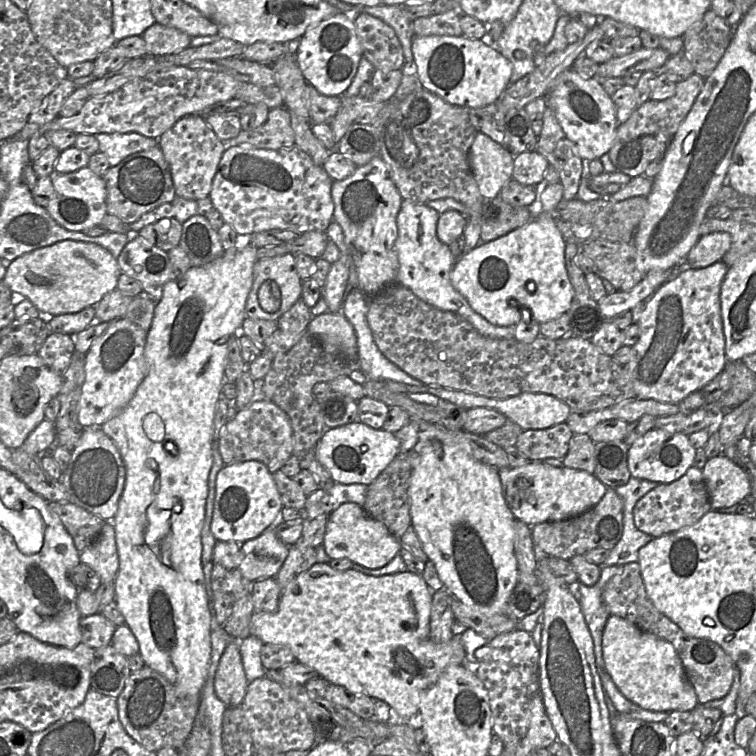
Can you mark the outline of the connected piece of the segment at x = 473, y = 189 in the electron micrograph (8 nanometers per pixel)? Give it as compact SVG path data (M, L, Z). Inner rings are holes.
M421 88L403 99L393 95L385 102L373 124L380 140L380 156L403 199L426 204L432 200L452 198L467 208L464 254L481 242L484 199L468 162L469 149L478 133L470 121L469 110L449 104Z

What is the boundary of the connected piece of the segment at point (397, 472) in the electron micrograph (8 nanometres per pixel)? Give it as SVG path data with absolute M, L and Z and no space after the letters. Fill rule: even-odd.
M415 450L400 451L379 476L368 485L363 508L371 517L382 522L398 539L411 525L409 482L413 470L419 462L420 456Z

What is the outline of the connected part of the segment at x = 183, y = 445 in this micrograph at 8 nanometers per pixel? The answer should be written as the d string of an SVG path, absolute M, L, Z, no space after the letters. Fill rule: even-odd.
M246 239L238 246L225 250L222 256L212 262L203 266L192 266L182 276L176 277L164 285L162 297L156 304L154 318L146 335L144 356L148 368L147 374L124 410L101 426L103 432L118 448L126 470L125 487L120 498L118 512L113 520L119 554L119 568L114 580L115 601L125 618L125 624L136 637L139 645L139 654L145 665L157 671L174 684L176 689L179 690L180 697L198 696L201 699L202 689L209 671L211 657L211 609L202 568L201 530L205 517L209 472L213 464L214 416L216 404L220 398L221 386L224 382L229 339L235 334L242 335L246 302L253 284L253 268L257 260L257 247L252 245L249 239Z

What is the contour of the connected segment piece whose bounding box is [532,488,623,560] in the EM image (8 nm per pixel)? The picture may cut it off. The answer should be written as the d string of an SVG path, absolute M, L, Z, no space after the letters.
M608 488L602 499L584 513L559 521L532 526L532 539L540 556L553 556L569 560L576 555L601 547L611 550L623 533L623 501L613 488Z

